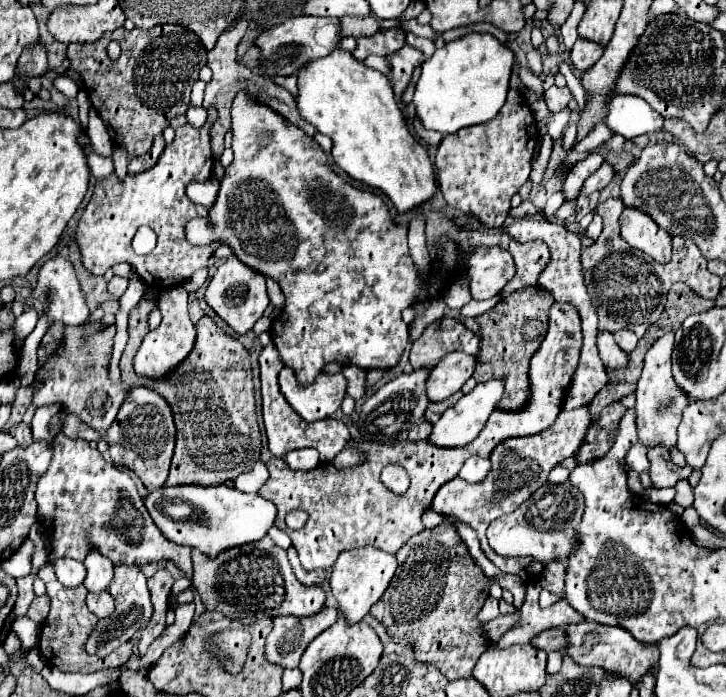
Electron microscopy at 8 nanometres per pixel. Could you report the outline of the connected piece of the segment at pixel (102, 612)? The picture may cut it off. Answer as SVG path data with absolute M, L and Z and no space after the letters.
M108 591L88 593L86 605L88 605L90 613L94 613L94 615L100 617L100 619L112 615L112 611L114 611L114 599L112 599L112 595L108 595Z

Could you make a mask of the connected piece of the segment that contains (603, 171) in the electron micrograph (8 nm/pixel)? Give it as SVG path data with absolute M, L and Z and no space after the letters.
M604 161L604 163L602 163L602 167L600 167L600 169L596 169L596 171L586 179L582 195L590 195L590 193L596 193L596 191L602 191L602 189L612 181L612 177L614 177L614 175L616 175L616 173L614 173L612 165Z

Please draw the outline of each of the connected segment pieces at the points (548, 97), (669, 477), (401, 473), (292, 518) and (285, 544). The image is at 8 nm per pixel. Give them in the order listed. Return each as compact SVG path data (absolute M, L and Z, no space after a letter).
M552 85L548 91L544 91L544 101L546 101L546 105L548 105L548 109L552 113L562 111L568 105L570 99L572 99L572 93L570 93L568 87L566 89L560 89L560 87Z
M664 447L648 449L648 459L650 459L650 471L648 471L650 481L656 489L674 487L680 479L688 479L692 473L690 467L676 471L676 467L672 467L672 463L668 463L668 451L664 451Z
M386 465L380 473L384 487L396 495L403 495L408 489L408 474L400 465Z
M302 509L290 511L290 513L286 515L286 525L288 525L290 529L302 529L302 527L306 525L306 521L308 521L308 513L304 513Z
M272 527L272 529L268 531L268 535L270 535L270 539L272 539L278 547L282 547L282 549L288 549L288 547L290 547L290 539L288 539L288 535L286 535L284 531L280 531L278 527Z

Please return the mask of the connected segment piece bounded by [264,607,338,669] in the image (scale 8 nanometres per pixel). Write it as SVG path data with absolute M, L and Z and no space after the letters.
M324 607L324 611L320 611L320 615L312 615L312 619L274 619L274 627L264 649L266 661L280 665L282 669L296 669L308 643L328 629L336 619L338 611L332 607Z

